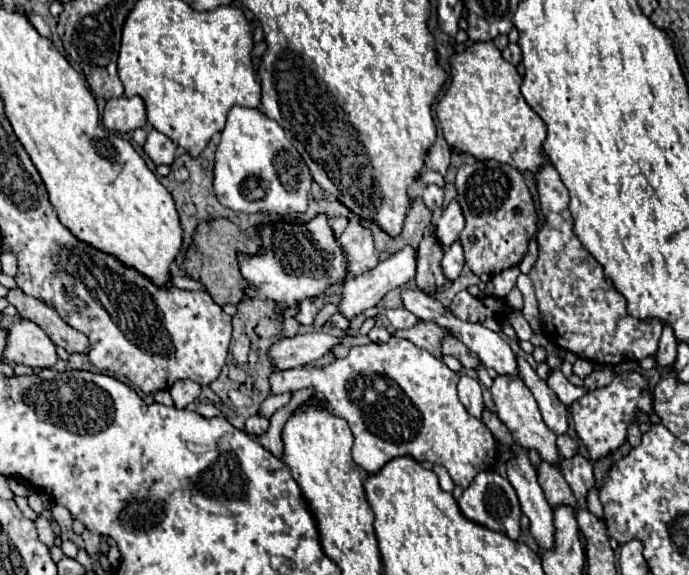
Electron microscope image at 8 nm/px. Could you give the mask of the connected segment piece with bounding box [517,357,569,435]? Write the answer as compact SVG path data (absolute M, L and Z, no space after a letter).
M517 357L517 363L519 363L519 377L525 381L525 385L531 389L533 397L537 399L545 425L557 435L565 433L569 427L567 407L557 399L557 395L549 389L547 381L541 379L523 357Z

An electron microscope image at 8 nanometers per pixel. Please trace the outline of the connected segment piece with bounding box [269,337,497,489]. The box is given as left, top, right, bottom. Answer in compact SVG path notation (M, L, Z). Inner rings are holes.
M391 337L387 343L369 343L363 347L353 347L345 359L335 359L331 365L321 369L285 369L273 371L269 375L271 393L287 393L303 387L315 387L315 393L327 399L333 415L347 421L355 443L353 443L353 461L361 465L367 473L377 473L387 461L403 455L411 455L419 463L431 461L435 465L443 465L453 483L467 489L473 477L479 471L487 471L495 463L497 443L485 423L467 413L457 397L457 381L459 373L451 371L443 361L433 357L429 351L417 347L407 339ZM359 379L363 379L363 387L359 387Z

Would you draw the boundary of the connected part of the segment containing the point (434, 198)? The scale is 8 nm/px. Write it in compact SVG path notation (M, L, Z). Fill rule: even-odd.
M427 185L423 191L423 201L433 213L439 213L443 209L443 189L439 185Z

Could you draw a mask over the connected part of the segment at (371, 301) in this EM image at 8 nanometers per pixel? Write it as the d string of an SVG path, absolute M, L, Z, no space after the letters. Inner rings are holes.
M405 245L403 249L399 249L397 253L389 255L389 257L383 257L379 259L379 263L371 269L371 271L365 271L363 275L355 277L355 279L349 279L345 283L345 289L343 289L343 301L339 305L339 311L351 319L359 313L363 313L365 309L371 309L377 305L379 299L383 299L385 293L389 293L391 289L395 287L403 287L405 283L409 283L413 277L415 277L415 271L417 271L417 249L411 247L411 245Z

